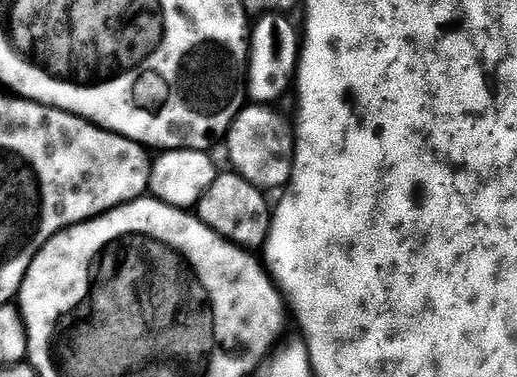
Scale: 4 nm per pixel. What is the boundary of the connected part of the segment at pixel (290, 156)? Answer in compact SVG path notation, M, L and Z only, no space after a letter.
M270 105L247 106L236 117L224 140L230 154L229 166L244 176L249 183L273 192L273 187L282 189L289 184L290 170L294 167L294 127Z

